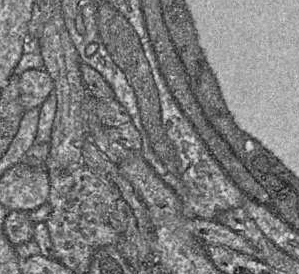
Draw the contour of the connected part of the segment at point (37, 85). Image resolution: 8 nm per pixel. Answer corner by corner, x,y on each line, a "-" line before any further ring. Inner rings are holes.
29,69
19,76
20,102
25,111
40,107
54,91
54,83
45,69

